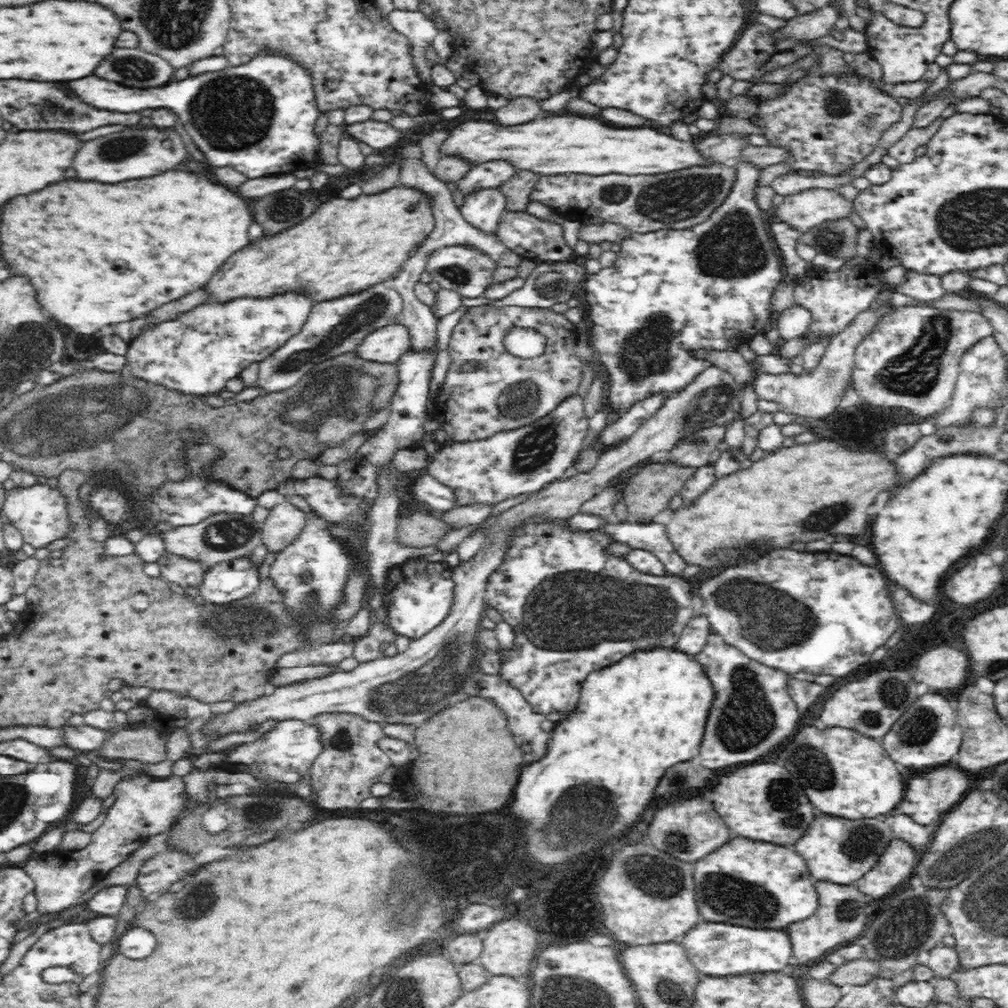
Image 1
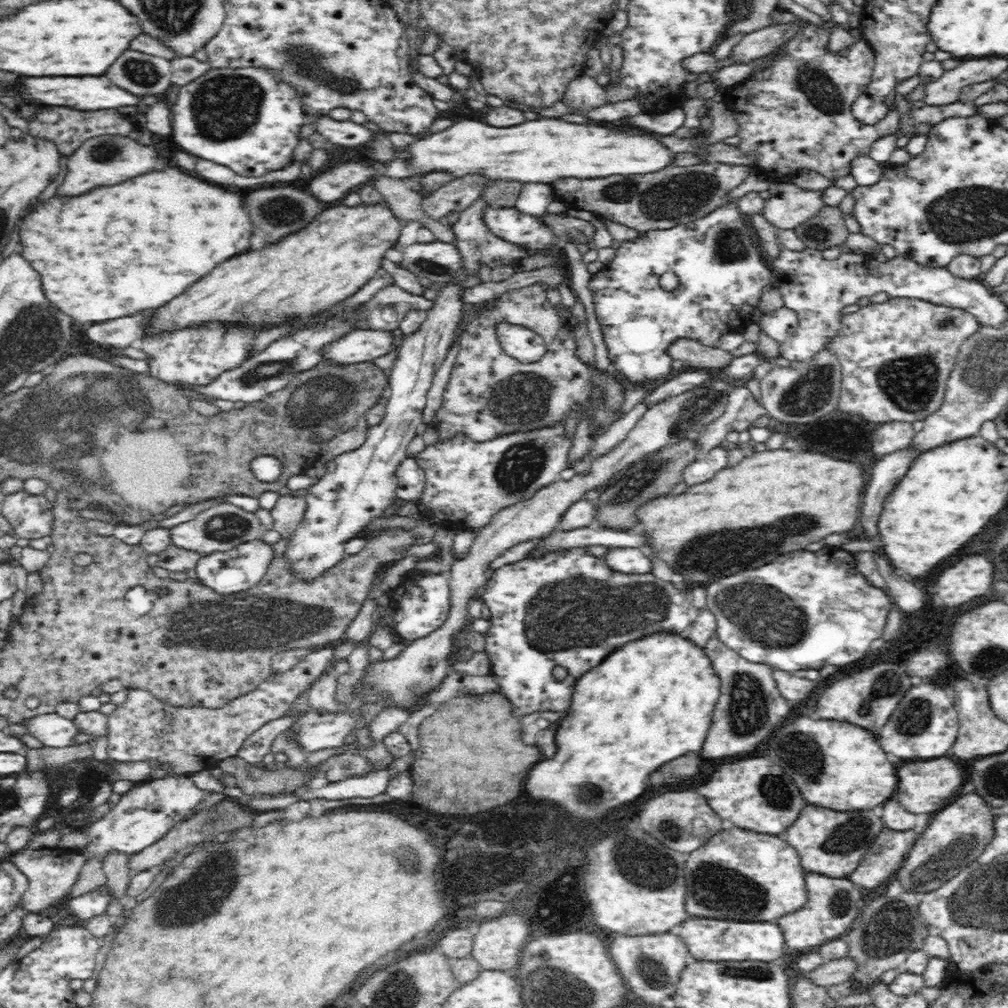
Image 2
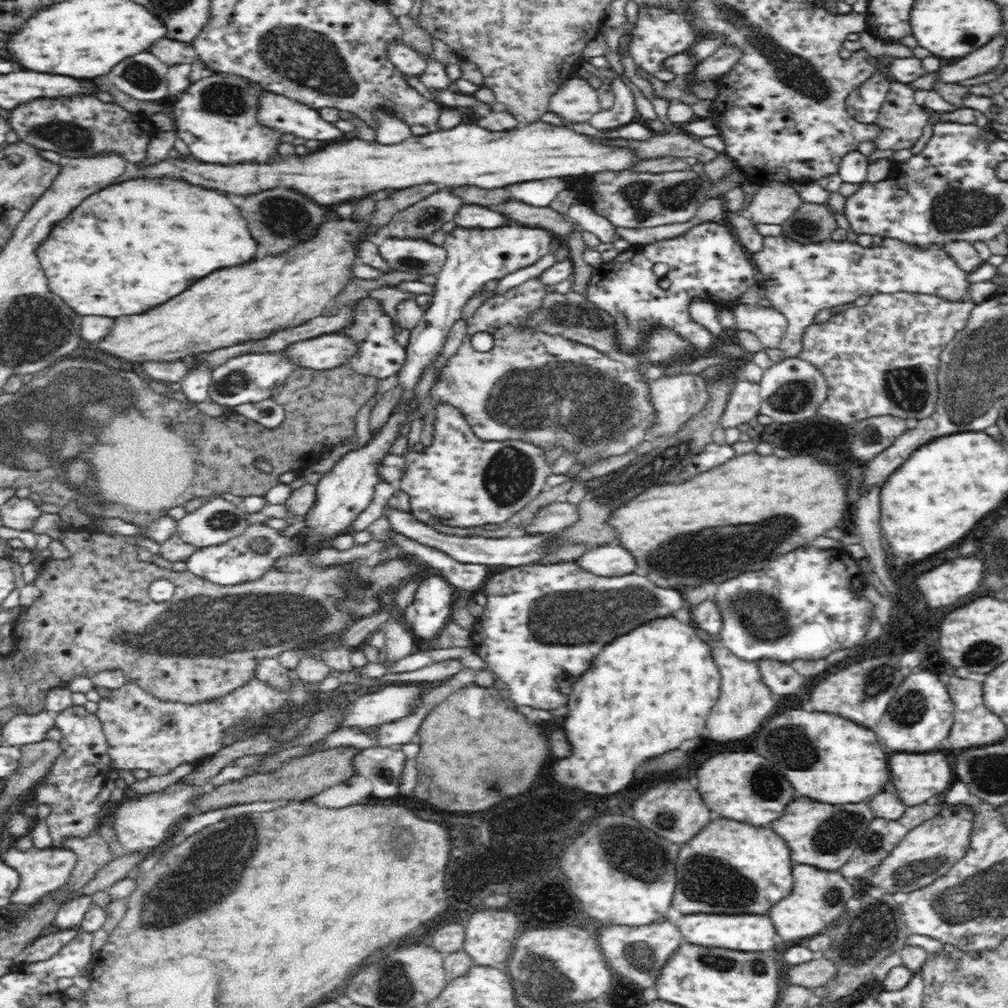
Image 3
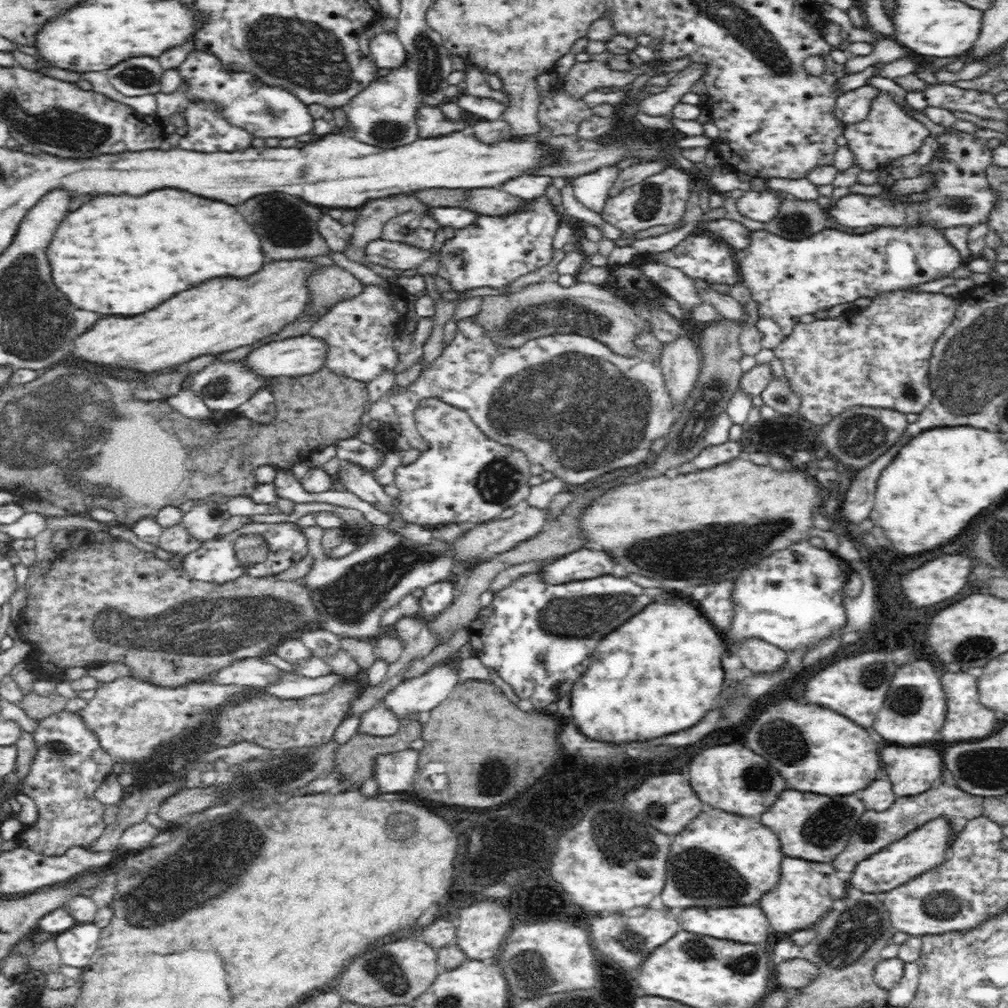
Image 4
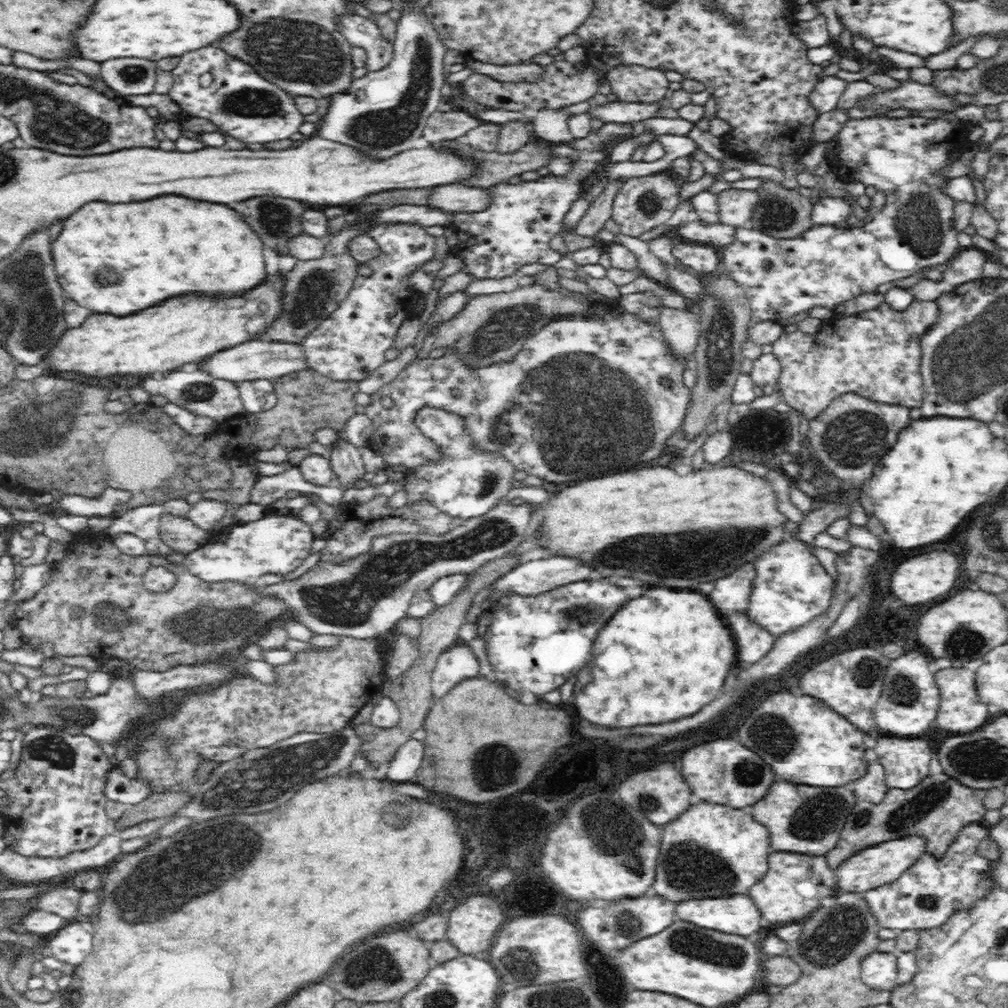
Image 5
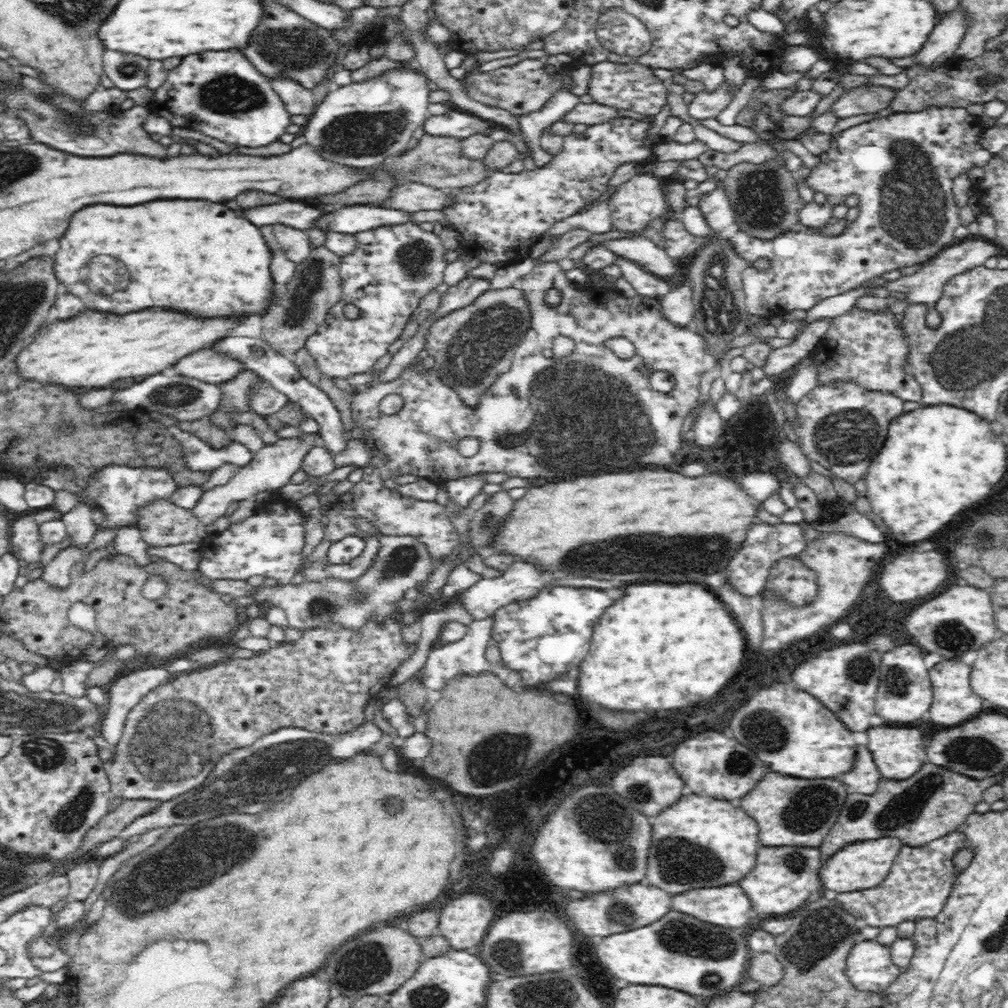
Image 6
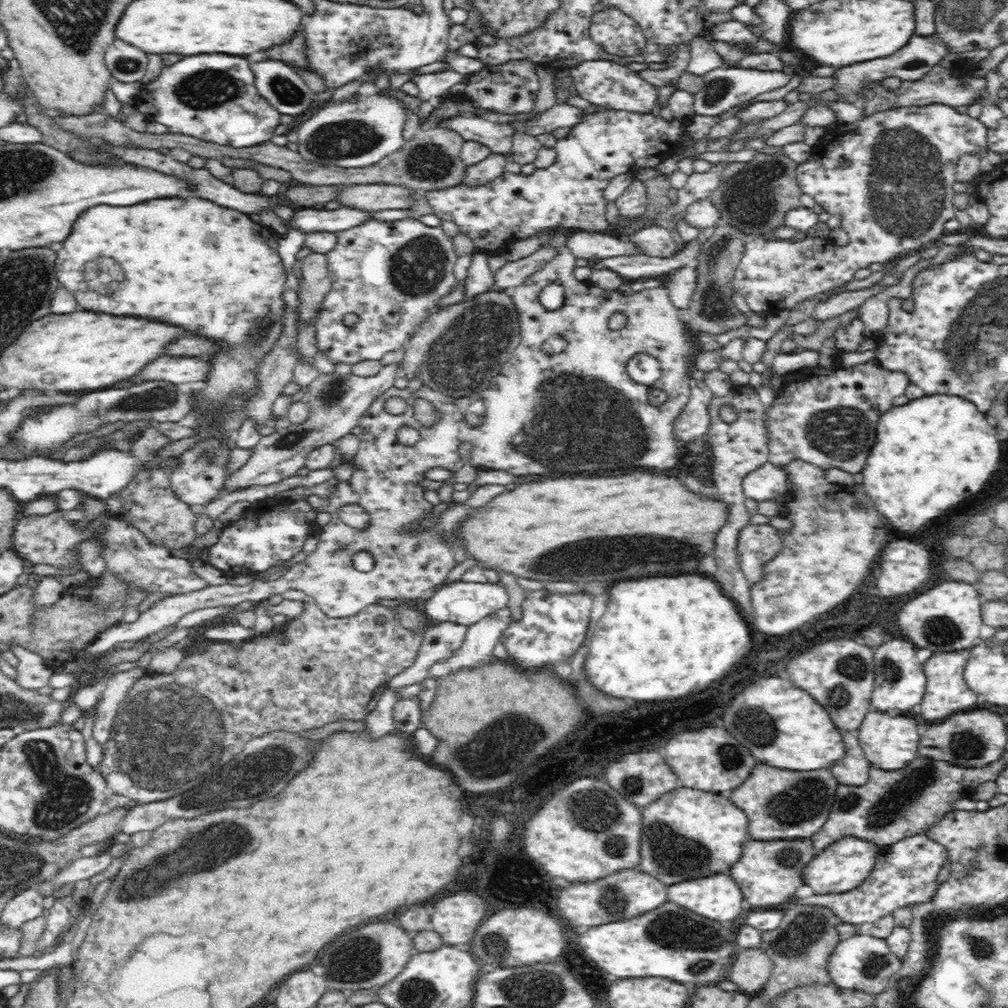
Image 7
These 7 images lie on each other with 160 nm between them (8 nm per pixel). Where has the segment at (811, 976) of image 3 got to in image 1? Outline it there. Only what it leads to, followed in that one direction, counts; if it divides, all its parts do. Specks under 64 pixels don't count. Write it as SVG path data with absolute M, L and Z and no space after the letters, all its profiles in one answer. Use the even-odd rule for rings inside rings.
M860 958L860 960L852 960L852 962L838 966L836 972L830 974L827 980L846 989L847 987L864 986L880 976L881 968L878 961Z

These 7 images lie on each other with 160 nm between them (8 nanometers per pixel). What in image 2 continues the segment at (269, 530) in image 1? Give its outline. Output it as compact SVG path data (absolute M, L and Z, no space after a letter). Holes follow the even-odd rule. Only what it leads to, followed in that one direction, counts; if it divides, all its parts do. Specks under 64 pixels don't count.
M279 495L275 505L271 508L272 530L276 530L281 540L288 540L296 529L298 524L304 520L307 504L304 497L291 495Z

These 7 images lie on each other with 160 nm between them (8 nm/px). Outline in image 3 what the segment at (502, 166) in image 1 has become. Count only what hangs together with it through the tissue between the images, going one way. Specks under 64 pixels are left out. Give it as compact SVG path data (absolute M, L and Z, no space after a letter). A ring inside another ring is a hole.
M446 186L398 212L386 226L394 238L428 241L435 231L454 220L465 205L465 200L455 194L455 187Z

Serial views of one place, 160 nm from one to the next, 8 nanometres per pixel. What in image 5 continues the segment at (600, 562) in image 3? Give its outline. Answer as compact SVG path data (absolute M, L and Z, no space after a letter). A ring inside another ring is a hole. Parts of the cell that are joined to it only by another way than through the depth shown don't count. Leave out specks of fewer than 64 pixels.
M530 555L524 562L517 565L512 572L504 574L502 578L498 578L496 582L491 585L492 594L489 597L491 602L494 602L498 597L516 591L518 594L523 595L537 595L544 591L549 591L558 586L568 584L568 582L576 582L576 580L584 580L590 578L590 574L594 572L592 566L588 566L586 562L582 562L580 558L574 556L554 555Z

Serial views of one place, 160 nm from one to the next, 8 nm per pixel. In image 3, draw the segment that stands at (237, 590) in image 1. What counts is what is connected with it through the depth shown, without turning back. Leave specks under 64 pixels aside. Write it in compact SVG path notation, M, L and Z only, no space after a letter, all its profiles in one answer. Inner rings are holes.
M266 524L251 525L242 536L230 538L228 542L218 546L197 549L188 562L188 572L204 577L207 581L220 586L236 586L244 582L252 582L260 578L280 555L303 552L299 536L287 537L280 531Z

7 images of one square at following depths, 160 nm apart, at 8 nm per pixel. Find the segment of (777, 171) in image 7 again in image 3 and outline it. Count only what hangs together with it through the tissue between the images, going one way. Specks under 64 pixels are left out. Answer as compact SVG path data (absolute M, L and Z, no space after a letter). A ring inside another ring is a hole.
M805 203L796 214L781 226L782 234L802 245L830 241L832 232L838 230L834 212L824 204Z

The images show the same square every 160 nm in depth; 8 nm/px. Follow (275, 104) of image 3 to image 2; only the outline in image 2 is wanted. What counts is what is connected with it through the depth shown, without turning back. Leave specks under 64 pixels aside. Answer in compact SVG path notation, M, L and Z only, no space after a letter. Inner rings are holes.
M322 118L318 120L320 126L318 130L330 138L334 144L342 144L342 146L362 146L362 144L368 144L368 142L374 142L374 138L377 135L374 130L366 128L363 123L358 124L358 122L336 122L332 118Z

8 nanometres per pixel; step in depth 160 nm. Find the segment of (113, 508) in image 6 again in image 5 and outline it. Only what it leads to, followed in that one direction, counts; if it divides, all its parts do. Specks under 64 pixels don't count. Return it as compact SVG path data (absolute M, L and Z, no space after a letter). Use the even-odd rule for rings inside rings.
M161 503L138 506L124 512L122 516L114 516L102 535L111 539L118 533L132 534L143 540L147 554L172 554L173 551L160 538L160 518L164 514L165 508Z

